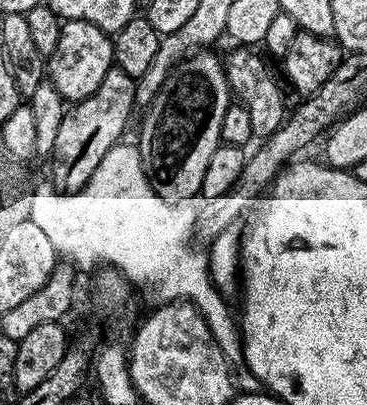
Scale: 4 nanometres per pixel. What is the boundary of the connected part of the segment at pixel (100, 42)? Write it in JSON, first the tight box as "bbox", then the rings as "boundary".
{"bbox":[45,20,115,102],"boundary":[[[69,20],[62,25],[56,49],[46,57],[45,76],[64,101],[78,102],[95,93],[114,62],[115,45],[108,33],[84,20]]]}

